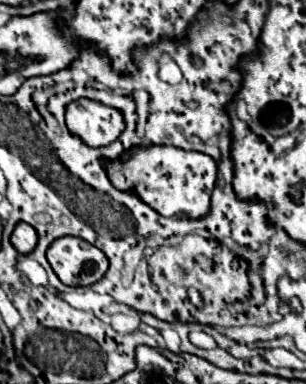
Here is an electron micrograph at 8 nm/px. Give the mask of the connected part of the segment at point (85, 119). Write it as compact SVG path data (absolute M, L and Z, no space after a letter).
M88 98L70 102L66 106L64 120L66 128L92 148L108 146L124 130L124 118L118 110Z

